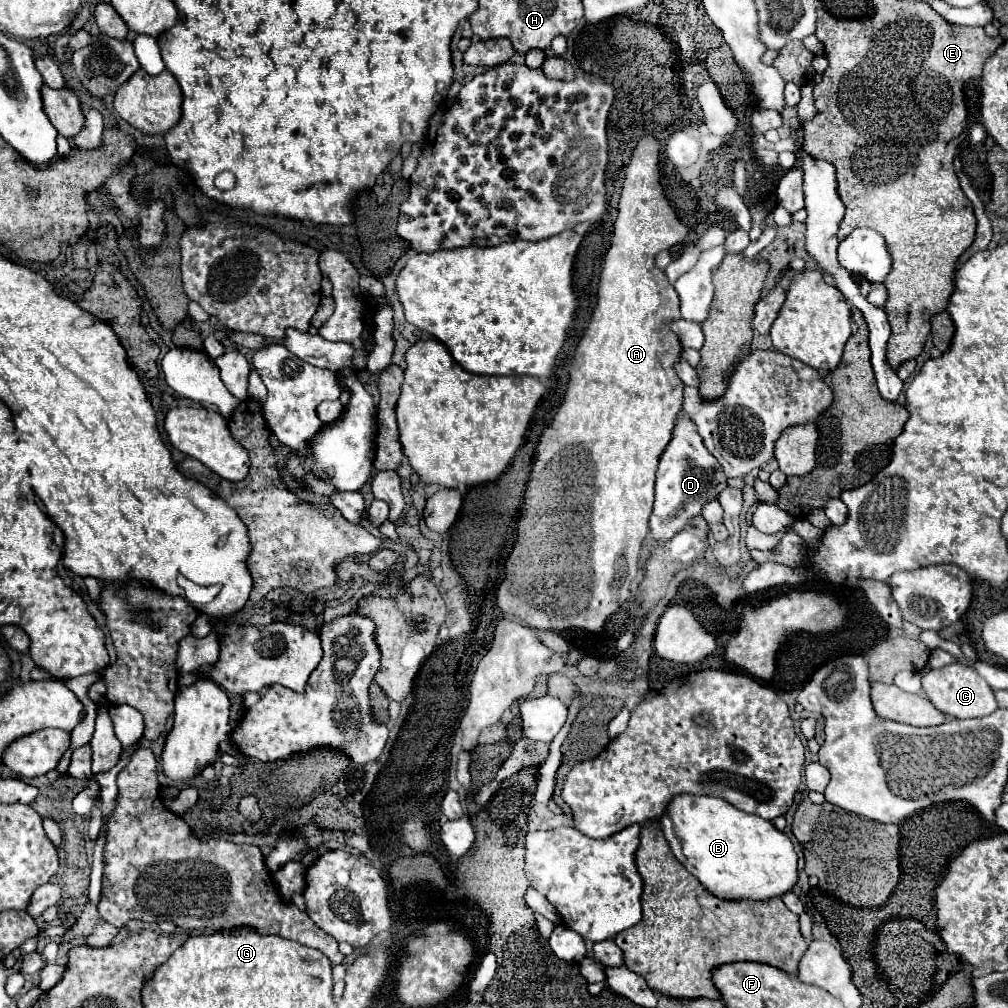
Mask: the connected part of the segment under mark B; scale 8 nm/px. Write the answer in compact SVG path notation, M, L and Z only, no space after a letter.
M679 795L669 803L667 813L659 819L661 829L671 845L673 855L681 865L715 897L725 901L767 901L771 897L783 897L793 889L799 879L797 873L797 853L791 839L777 831L771 821L765 821L759 815L739 813L733 805L719 797L695 797Z

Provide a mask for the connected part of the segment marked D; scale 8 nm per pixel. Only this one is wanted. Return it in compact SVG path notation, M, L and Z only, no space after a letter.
M681 415L675 429L673 429L673 439L667 445L667 449L661 455L661 461L659 461L657 481L655 481L655 505L653 505L653 515L651 515L651 521L649 521L651 533L645 539L643 549L647 551L647 555L641 557L641 569L647 563L647 559L651 555L649 551L653 549L653 545L657 541L663 543L663 541L671 539L677 531L681 531L687 525L687 521L691 517L701 513L701 507L709 499L719 497L719 493L725 487L727 487L727 477L719 469L719 463L703 445L693 421L687 419L685 415Z

